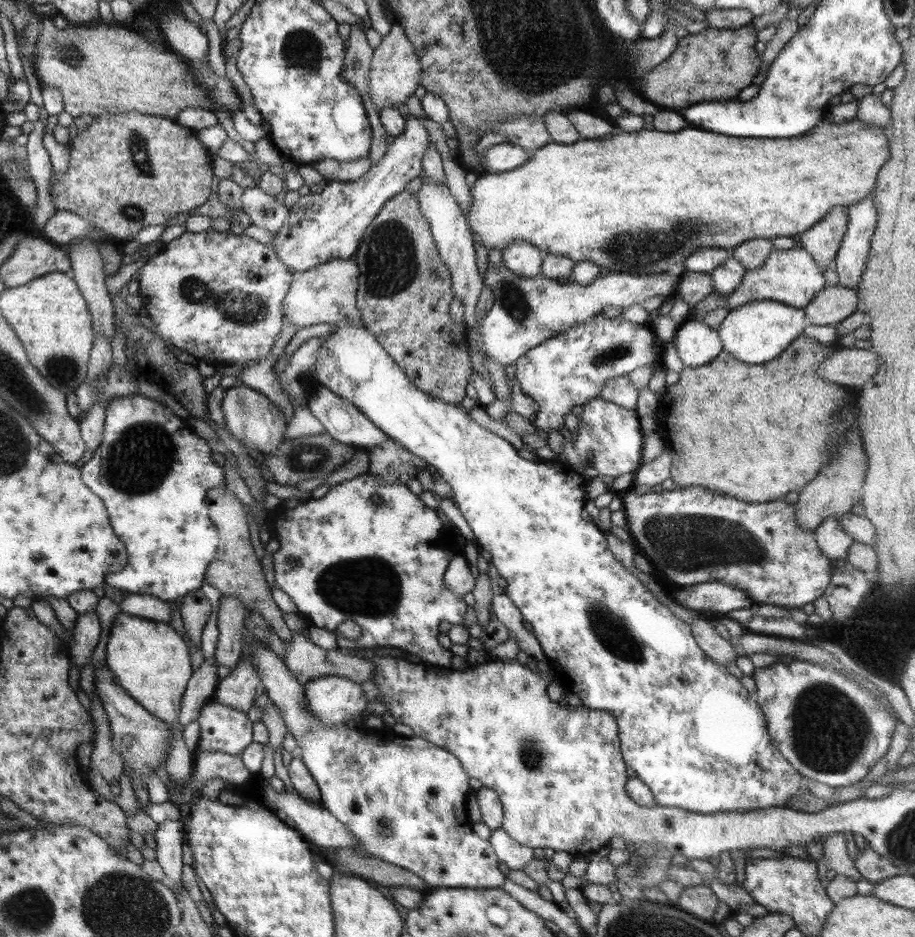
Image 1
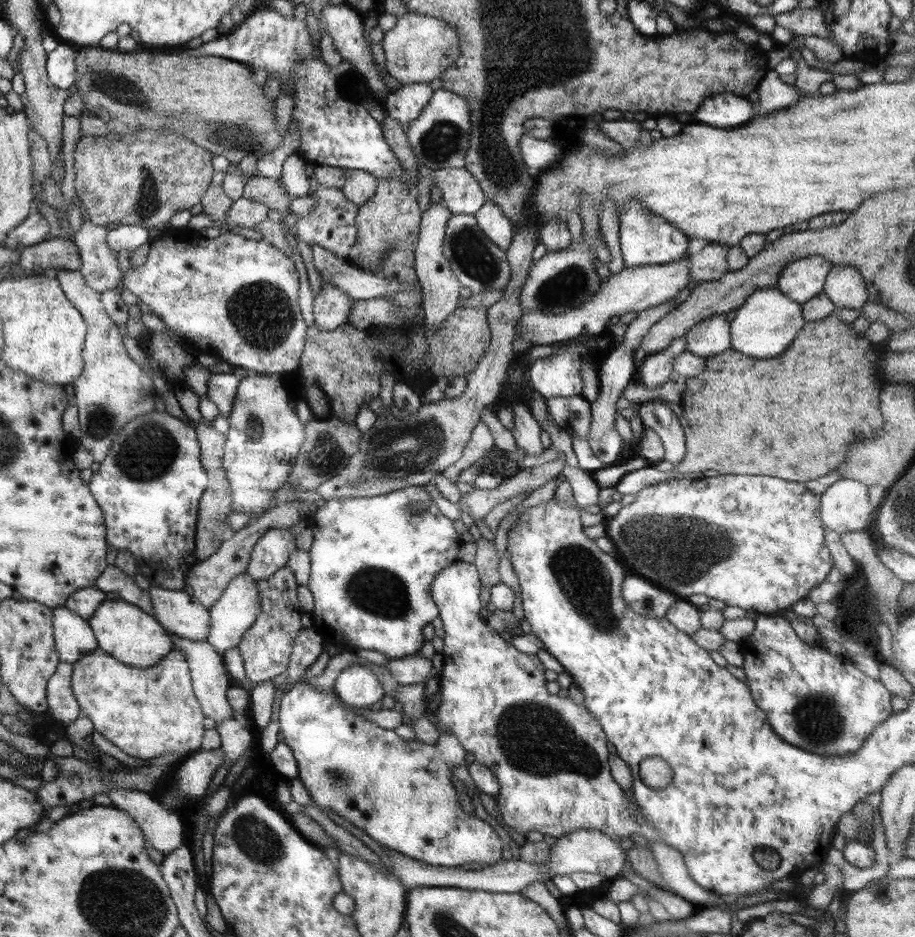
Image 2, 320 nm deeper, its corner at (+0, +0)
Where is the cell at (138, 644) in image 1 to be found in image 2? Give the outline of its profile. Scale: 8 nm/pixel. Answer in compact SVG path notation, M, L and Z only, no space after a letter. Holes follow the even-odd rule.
M105 600L87 620L97 640L97 646L124 664L147 669L161 662L173 650L172 635L138 606L122 600Z

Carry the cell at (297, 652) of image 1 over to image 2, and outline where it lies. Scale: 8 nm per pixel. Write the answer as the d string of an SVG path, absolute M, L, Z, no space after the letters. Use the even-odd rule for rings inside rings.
M422 654L392 659L386 667L401 685L424 682L434 675L432 660L425 658Z

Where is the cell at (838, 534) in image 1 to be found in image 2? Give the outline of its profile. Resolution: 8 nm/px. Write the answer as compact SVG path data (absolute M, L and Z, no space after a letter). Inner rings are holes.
M839 479L820 495L821 521L839 534L864 530L874 518L868 486L854 479Z

